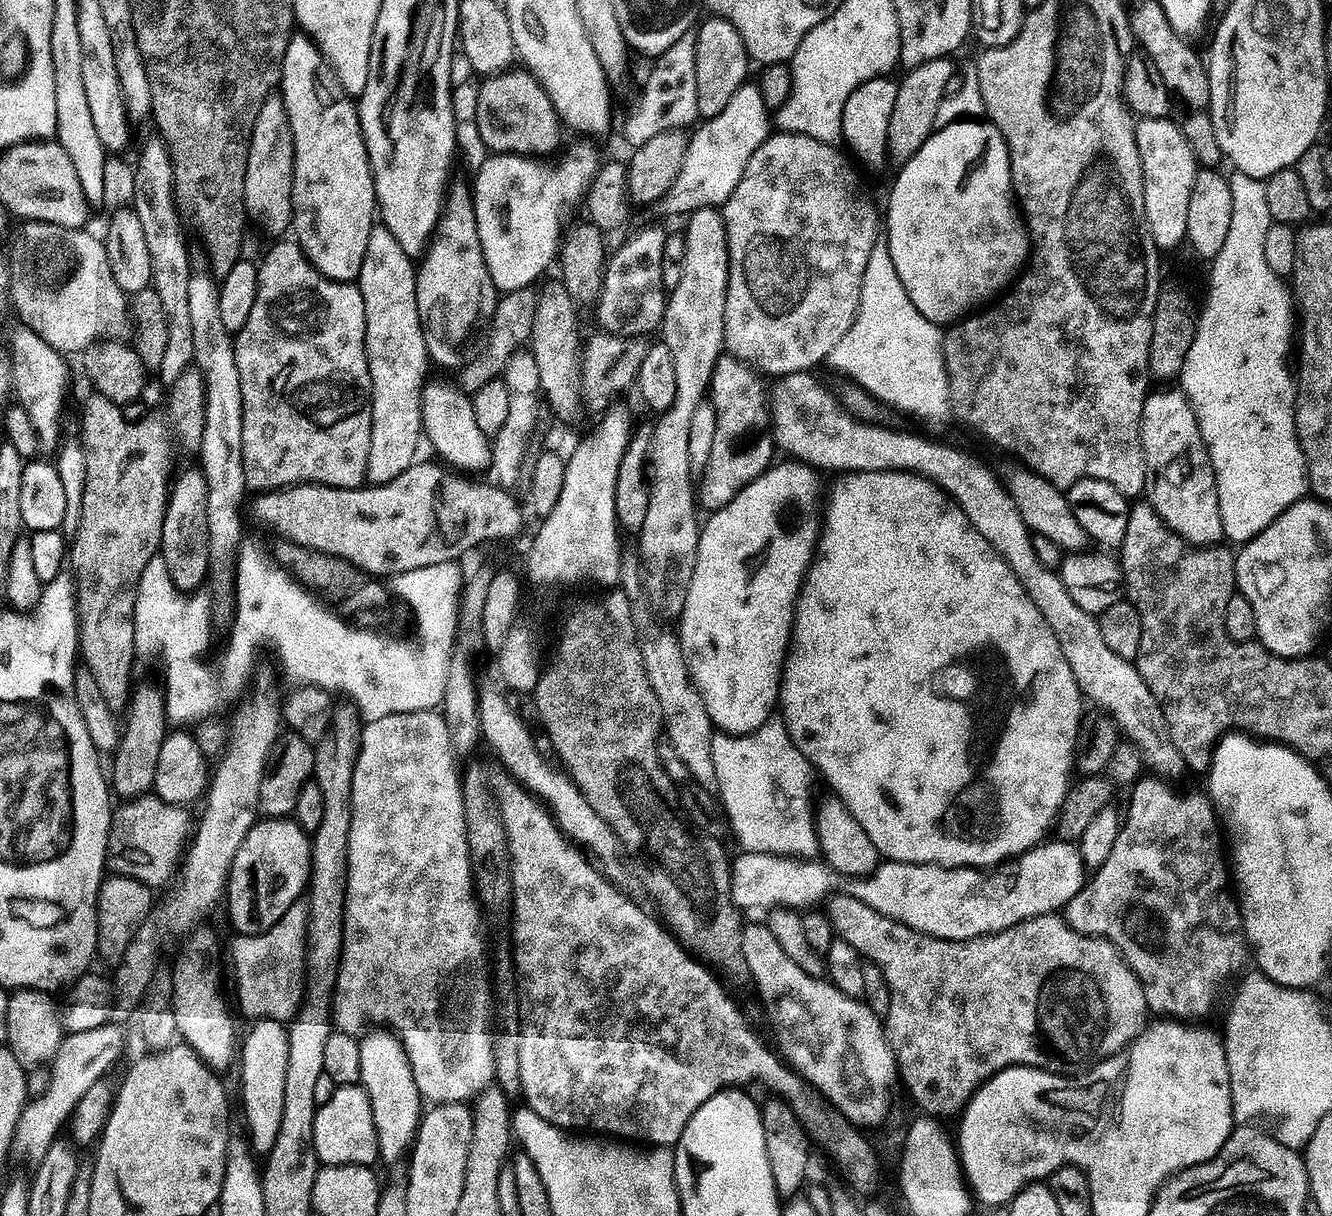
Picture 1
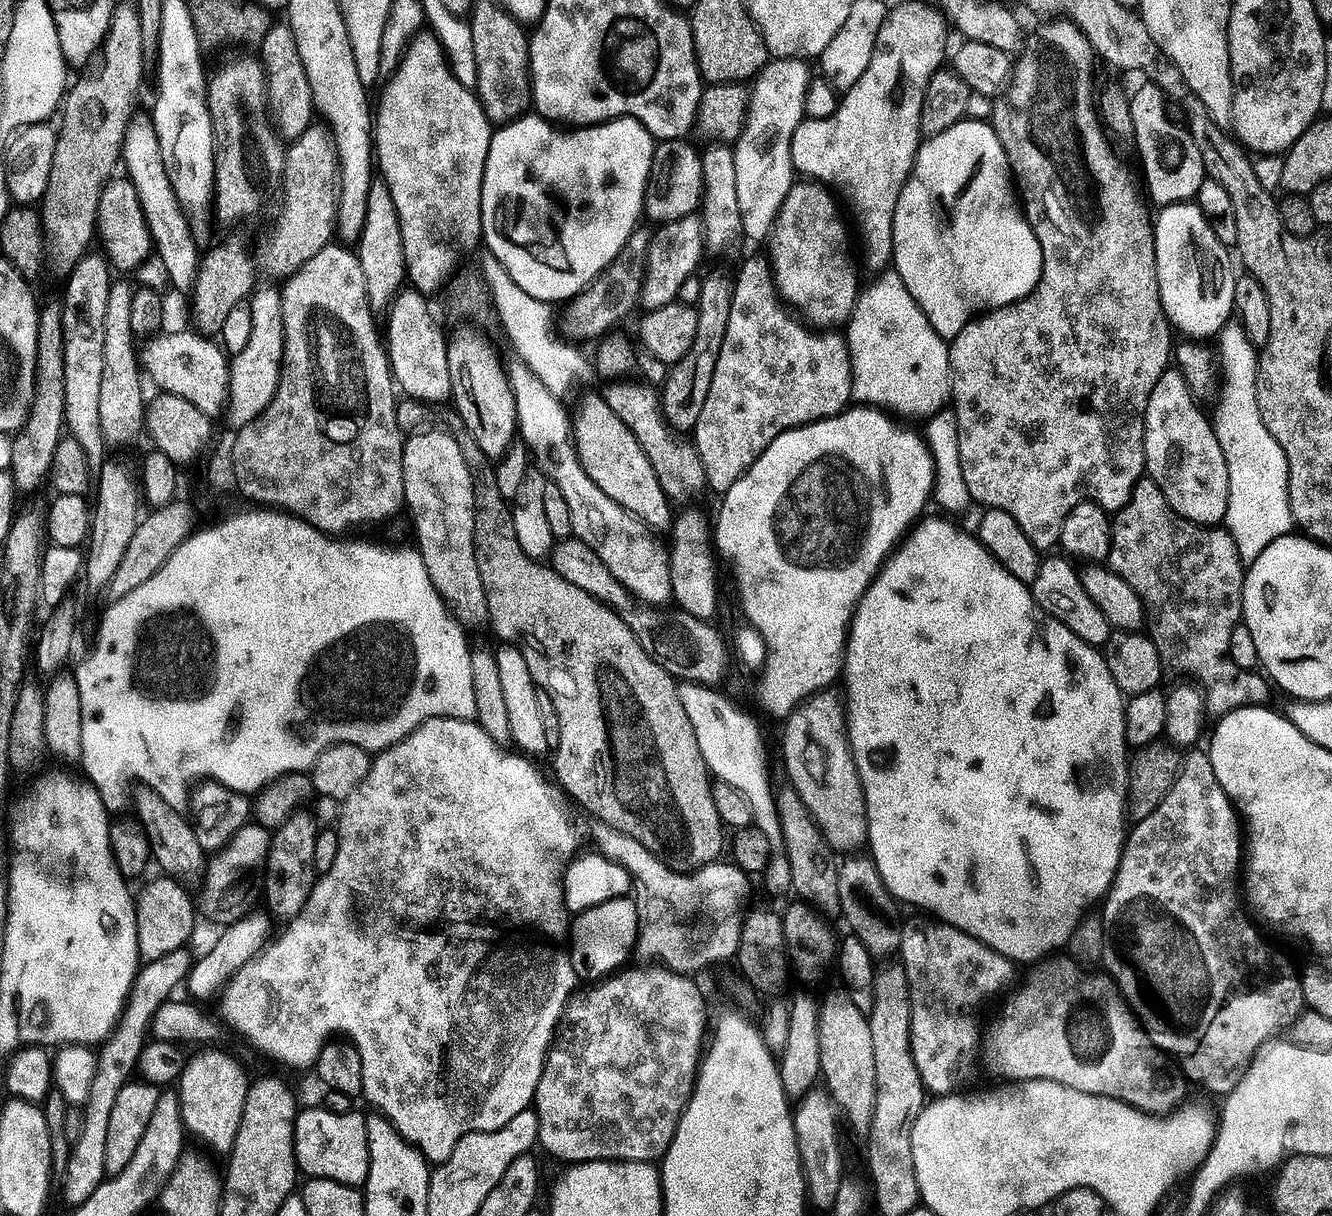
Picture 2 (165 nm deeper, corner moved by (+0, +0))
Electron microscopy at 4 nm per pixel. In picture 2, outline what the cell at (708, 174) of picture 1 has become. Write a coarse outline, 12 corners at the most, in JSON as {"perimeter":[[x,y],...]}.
{"perimeter":[[773,59],[734,144],[745,237],[772,235],[814,73]]}

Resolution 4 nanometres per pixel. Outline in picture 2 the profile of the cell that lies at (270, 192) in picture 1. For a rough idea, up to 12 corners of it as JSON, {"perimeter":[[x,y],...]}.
{"perimeter":[[273,23],[258,56],[279,139],[313,127],[316,103],[287,23]]}

